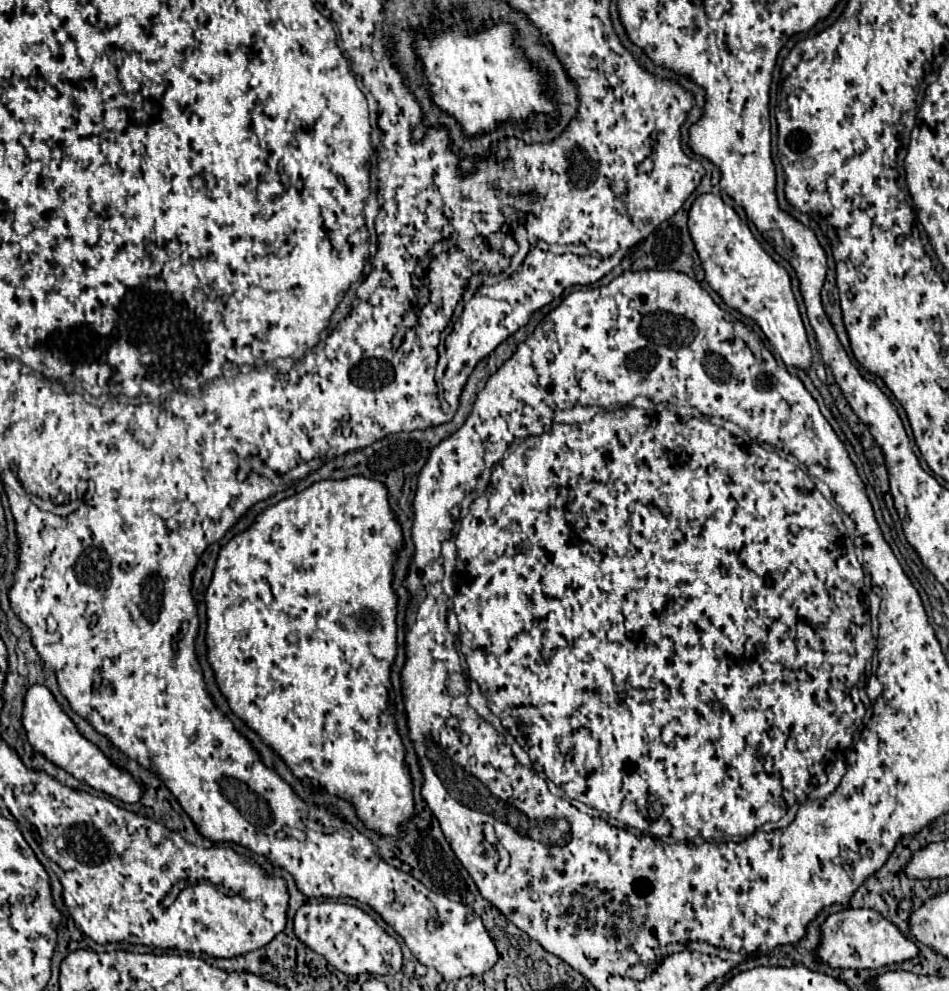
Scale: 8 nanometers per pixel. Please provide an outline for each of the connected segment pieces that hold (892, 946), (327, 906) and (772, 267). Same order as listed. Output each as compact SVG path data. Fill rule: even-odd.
M844 909L826 917L820 925L820 943L816 947L818 961L830 967L880 969L890 963L902 963L918 955L918 947L906 939L896 925L874 909Z
M324 901L324 903L302 905L294 915L294 933L304 945L320 953L330 965L334 965L344 975L394 975L402 967L402 951L400 951L398 941L390 937L368 913L348 903Z
M702 193L688 211L688 231L698 251L708 285L728 307L740 311L744 317L750 317L760 325L766 339L786 365L808 369L812 363L812 351L796 299L792 295L790 275L762 249L736 211L718 195Z

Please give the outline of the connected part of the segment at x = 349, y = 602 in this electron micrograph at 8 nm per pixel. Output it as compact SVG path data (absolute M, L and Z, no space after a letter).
M346 477L340 481L324 479L316 481L304 491L286 497L278 501L276 505L264 509L254 517L254 523L234 535L226 547L220 549L214 575L208 585L208 629L206 629L206 659L210 667L214 669L216 683L222 695L226 697L230 709L234 715L238 715L254 733L260 735L260 739L274 749L284 763L292 769L296 779L308 781L312 787L320 787L330 795L344 797L350 801L352 809L356 809L356 815L368 829L374 833L384 833L392 837L400 837L400 825L416 813L414 809L414 793L412 793L412 777L406 767L406 749L402 743L402 737L396 729L396 719L392 715L386 715L386 721L382 719L384 713L390 711L388 691L392 687L390 683L390 669L396 661L396 601L398 595L392 589L392 577L394 577L394 563L396 563L396 551L402 549L404 537L402 537L402 525L398 517L392 513L388 505L388 489L384 489L382 481L372 481L368 477Z

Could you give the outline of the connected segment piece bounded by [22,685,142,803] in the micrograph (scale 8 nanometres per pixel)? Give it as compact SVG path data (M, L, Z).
M32 685L26 691L24 709L22 709L22 725L24 725L26 737L28 737L28 743L32 745L32 749L42 753L54 765L62 767L66 773L74 775L80 783L86 783L96 791L104 791L106 795L110 795L110 797L114 797L122 803L140 801L142 785L136 783L134 777L128 771L112 765L94 743L90 743L88 739L84 739L78 733L76 725L70 721L70 717L56 703L56 699L54 699L54 695L50 693L48 687Z

